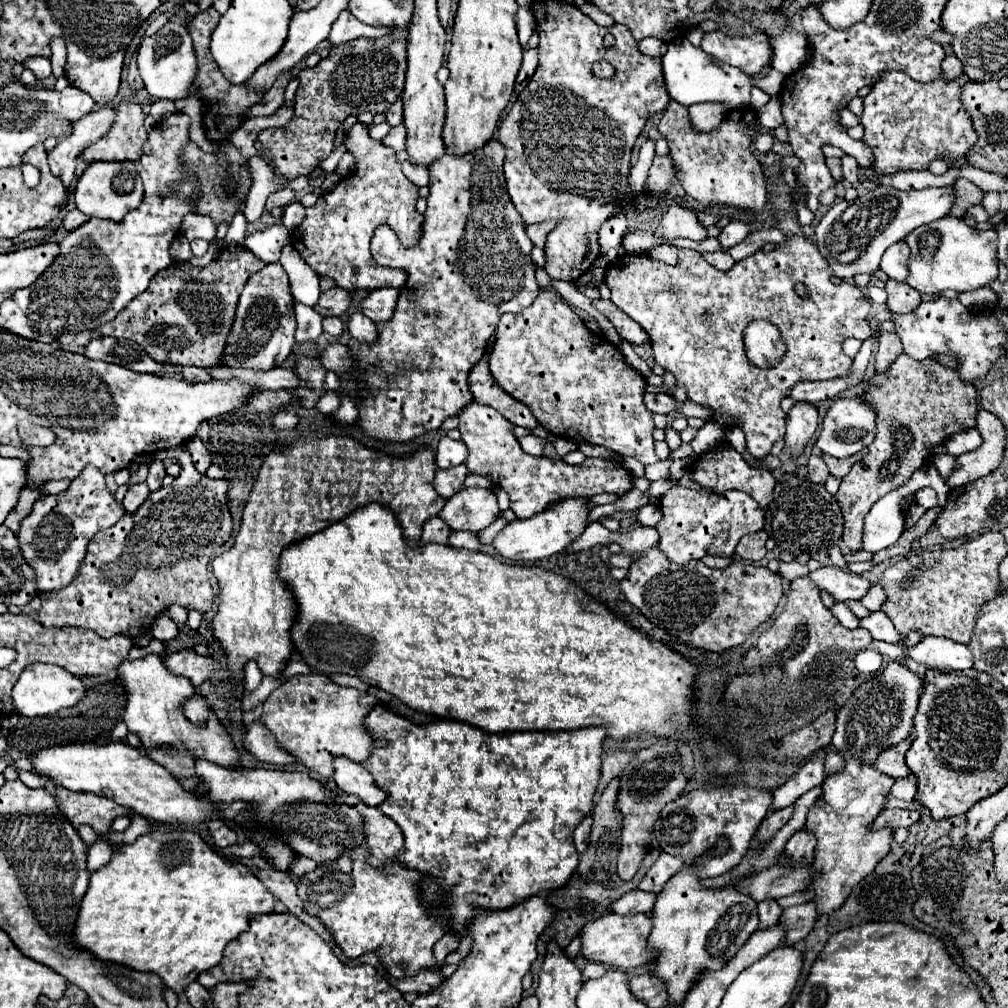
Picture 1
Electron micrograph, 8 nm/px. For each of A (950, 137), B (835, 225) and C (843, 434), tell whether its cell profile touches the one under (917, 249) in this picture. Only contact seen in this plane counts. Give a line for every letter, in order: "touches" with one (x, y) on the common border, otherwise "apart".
A: apart
B: touches (923, 224)
C: apart

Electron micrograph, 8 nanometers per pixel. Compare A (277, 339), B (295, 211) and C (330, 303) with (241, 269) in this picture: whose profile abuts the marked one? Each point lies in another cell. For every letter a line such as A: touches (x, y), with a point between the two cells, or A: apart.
A: touches (234, 311)
B: apart
C: apart

